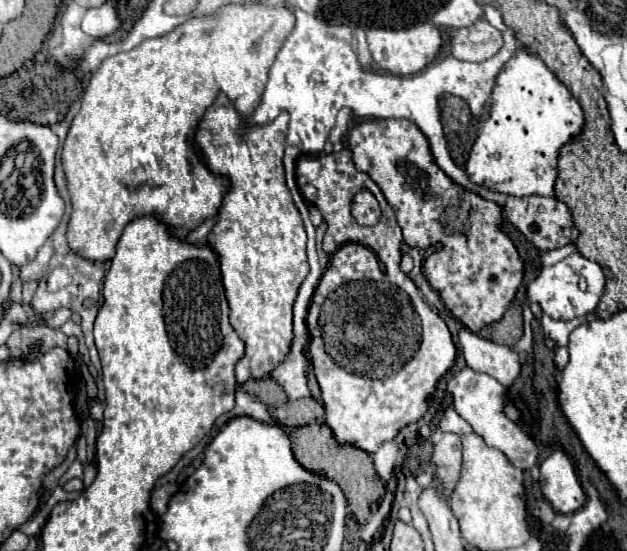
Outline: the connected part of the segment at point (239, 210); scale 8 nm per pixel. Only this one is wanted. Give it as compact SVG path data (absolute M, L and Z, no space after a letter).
M225 95L207 109L195 143L213 173L227 175L231 189L219 209L219 221L207 237L221 263L229 301L229 319L245 343L245 355L235 365L237 383L267 377L283 363L293 343L293 303L309 273L305 255L307 233L285 183L283 153L289 115L281 113L265 127L243 125Z

